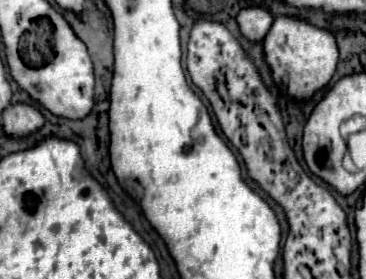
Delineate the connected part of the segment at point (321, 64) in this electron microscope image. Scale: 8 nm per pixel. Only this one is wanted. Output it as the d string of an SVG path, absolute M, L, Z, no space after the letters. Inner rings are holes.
M278 16L264 38L264 56L272 70L272 78L288 78L288 98L304 102L310 100L320 88L324 88L334 76L338 48L330 32L318 30L302 20Z

